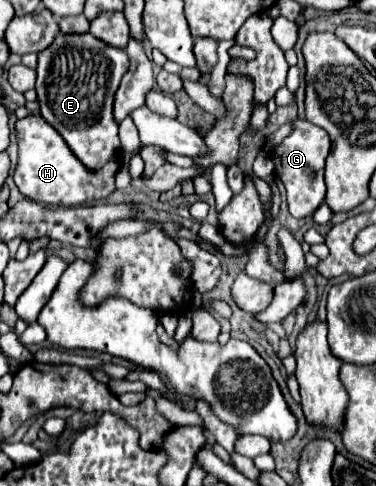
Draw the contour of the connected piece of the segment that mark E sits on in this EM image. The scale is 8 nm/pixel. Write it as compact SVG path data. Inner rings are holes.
M59 32L49 48L39 54L37 66L37 98L41 116L63 136L71 152L91 172L97 172L121 152L117 124L113 118L113 98L123 78L123 68L117 56L127 56L125 50L111 48L95 36L69 36Z

